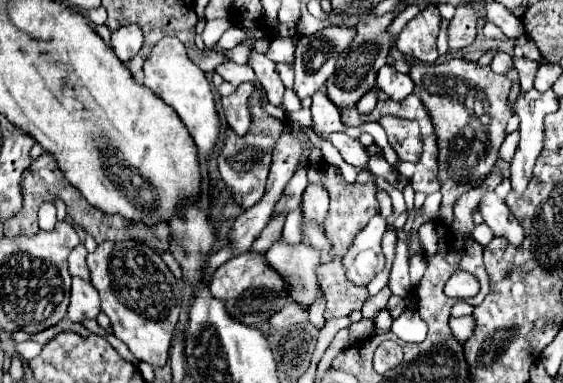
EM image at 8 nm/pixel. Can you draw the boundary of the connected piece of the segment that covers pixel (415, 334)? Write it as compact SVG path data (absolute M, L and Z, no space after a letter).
M405 310L399 320L393 322L391 328L403 342L423 342L427 336L427 322L415 312L415 310Z

